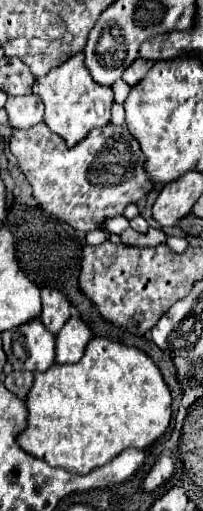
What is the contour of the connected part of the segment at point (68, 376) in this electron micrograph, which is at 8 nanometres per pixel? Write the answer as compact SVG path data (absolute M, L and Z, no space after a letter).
M96 336L90 340L80 362L52 364L48 370L34 374L34 384L26 396L26 408L28 426L18 434L18 446L28 454L46 460L52 468L64 468L72 474L88 474L90 470L108 464L128 446L142 450L158 440L172 418L172 396L158 366L144 352Z

